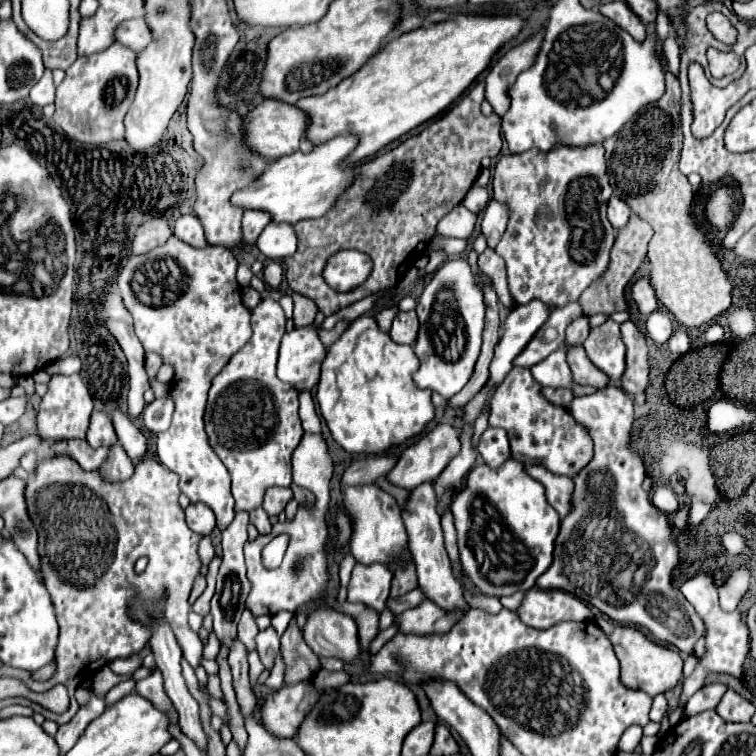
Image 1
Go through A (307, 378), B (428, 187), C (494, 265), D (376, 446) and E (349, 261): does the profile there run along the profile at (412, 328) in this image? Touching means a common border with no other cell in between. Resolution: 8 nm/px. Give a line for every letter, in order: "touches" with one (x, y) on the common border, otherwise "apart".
A: apart
B: apart
C: apart
D: touches (399, 343)
E: apart

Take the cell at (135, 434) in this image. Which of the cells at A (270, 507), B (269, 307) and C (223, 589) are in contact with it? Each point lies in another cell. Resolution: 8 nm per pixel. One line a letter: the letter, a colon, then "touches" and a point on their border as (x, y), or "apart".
A: apart
B: apart
C: apart

